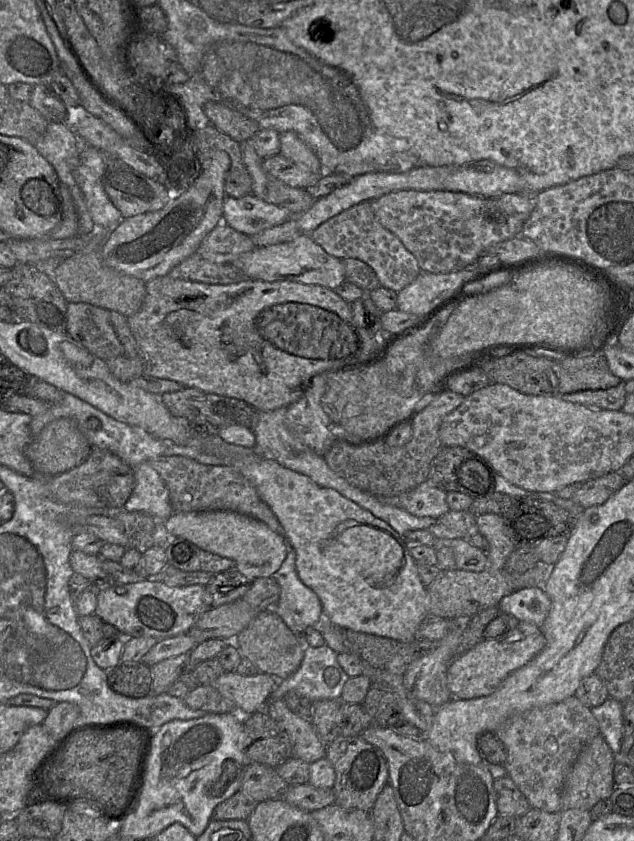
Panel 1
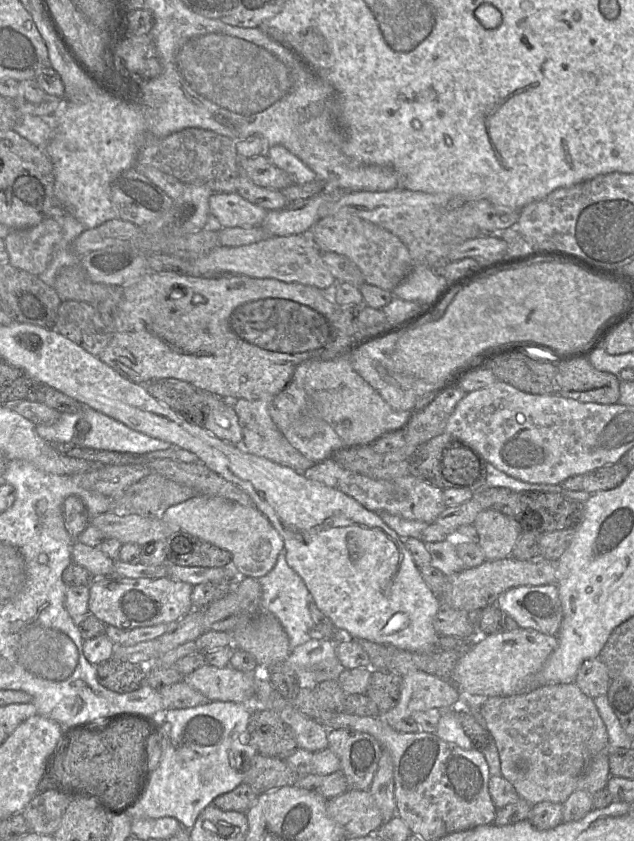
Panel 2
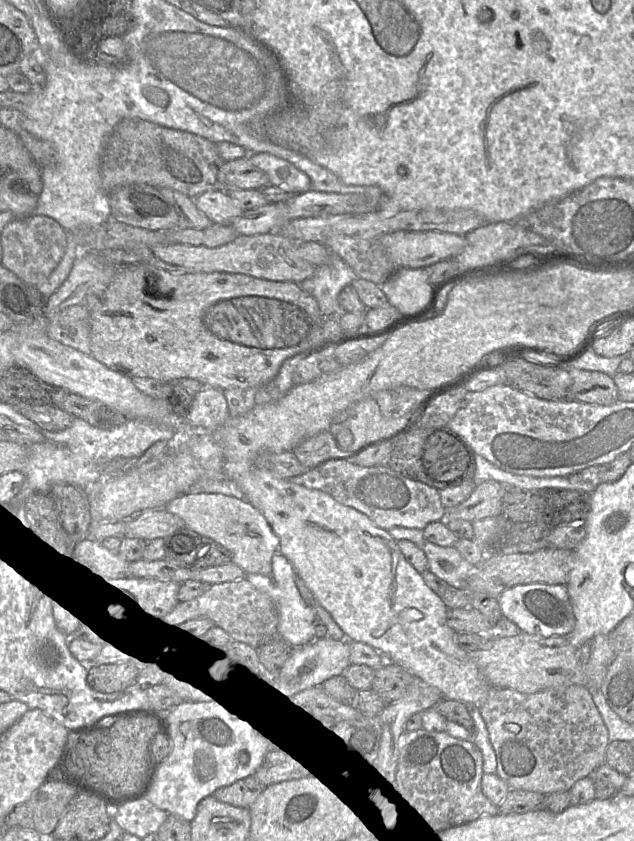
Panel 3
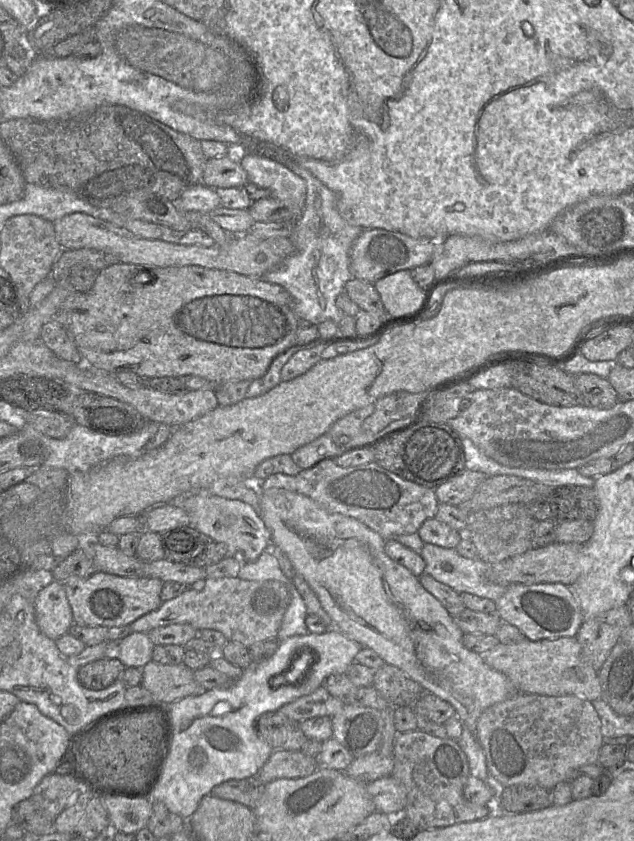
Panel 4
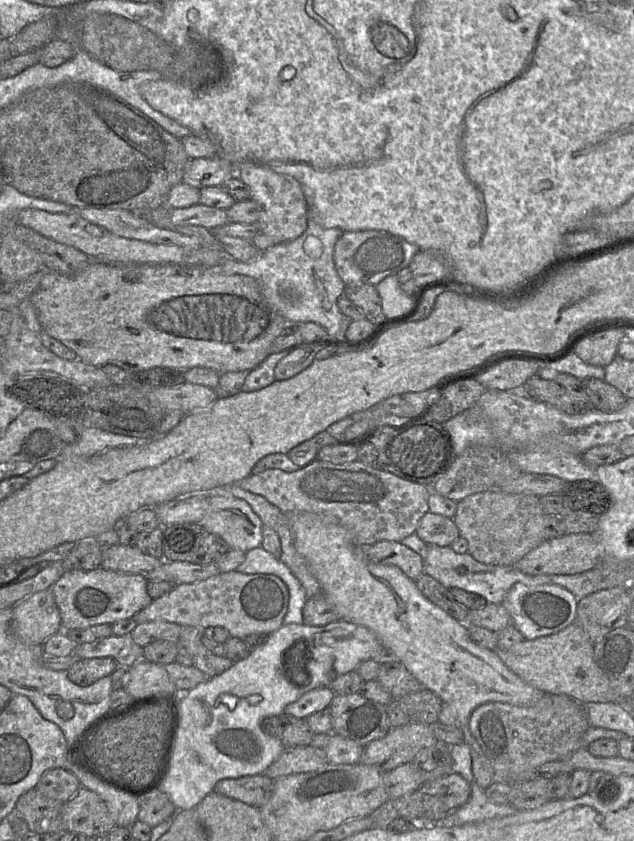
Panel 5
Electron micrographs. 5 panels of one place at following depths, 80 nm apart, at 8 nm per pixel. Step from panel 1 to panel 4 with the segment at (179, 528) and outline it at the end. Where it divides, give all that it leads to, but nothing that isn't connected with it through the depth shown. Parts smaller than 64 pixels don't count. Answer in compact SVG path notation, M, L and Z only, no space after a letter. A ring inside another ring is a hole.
M181 495L168 503L186 511L190 520L189 526L218 542L225 543L230 549L230 556L242 563L255 562L272 543L271 533L260 514L243 501L215 495Z

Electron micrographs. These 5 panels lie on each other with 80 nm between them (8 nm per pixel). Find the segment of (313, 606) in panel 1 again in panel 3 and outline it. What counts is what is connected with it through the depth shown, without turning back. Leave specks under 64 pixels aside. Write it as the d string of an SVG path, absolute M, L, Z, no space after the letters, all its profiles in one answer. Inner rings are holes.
M277 552L273 556L270 574L245 574L244 578L255 589L267 594L276 602L279 611L277 635L284 643L291 648L296 648L314 640L315 613L300 595L296 584L297 573L293 565L283 555Z

